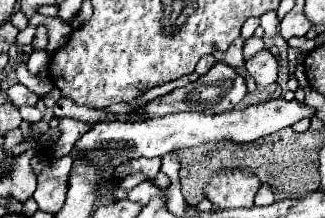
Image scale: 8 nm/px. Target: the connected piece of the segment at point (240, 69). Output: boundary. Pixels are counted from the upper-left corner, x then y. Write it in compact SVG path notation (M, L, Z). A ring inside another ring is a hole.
M236 38L234 40L234 44L226 50L226 52L214 52L212 54L218 62L222 62L222 64L226 64L226 66L230 66L230 68L234 68L244 80L246 80L246 86L248 91L252 92L252 90L256 90L256 84L254 84L254 78L248 74L248 70L246 70L246 58L244 58L244 54L242 54L242 48L244 48L244 38Z

